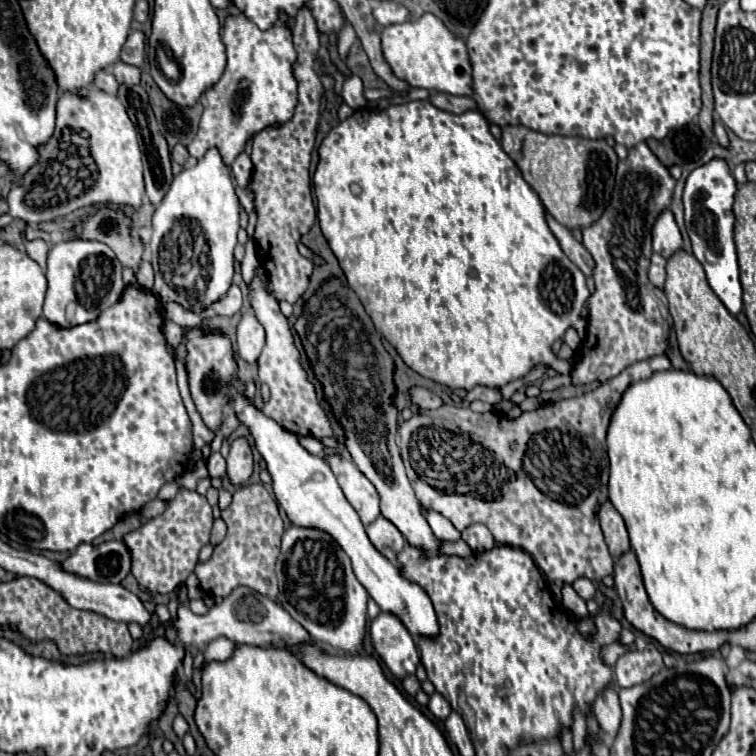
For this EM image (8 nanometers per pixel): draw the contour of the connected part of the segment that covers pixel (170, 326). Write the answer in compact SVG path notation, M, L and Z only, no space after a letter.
M168 322L163 327L167 342L176 350L183 339L183 329L173 322Z

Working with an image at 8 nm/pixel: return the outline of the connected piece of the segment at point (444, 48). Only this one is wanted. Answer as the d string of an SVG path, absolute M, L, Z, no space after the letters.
M425 14L415 22L383 28L381 48L391 72L409 86L449 92L455 96L471 96L471 64L465 42L455 38L433 14Z

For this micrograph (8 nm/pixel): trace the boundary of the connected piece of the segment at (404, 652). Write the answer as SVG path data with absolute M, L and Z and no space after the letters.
M381 612L371 622L371 642L395 678L415 674L419 652L407 628L397 624L397 616Z

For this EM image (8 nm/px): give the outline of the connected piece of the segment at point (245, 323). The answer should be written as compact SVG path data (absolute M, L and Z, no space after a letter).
M249 312L241 316L237 326L237 346L239 356L251 364L259 358L261 348L265 346L265 328L261 328L259 320Z

